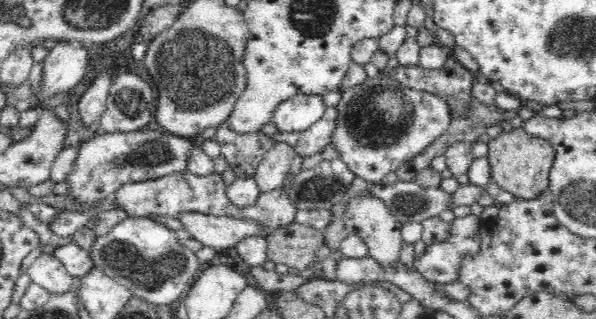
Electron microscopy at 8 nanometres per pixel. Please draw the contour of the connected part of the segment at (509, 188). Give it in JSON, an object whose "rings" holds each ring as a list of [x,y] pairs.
{"rings":[[[522,127],[501,133],[488,142],[488,160],[492,182],[496,183],[515,199],[531,200],[549,189],[550,169],[554,164],[555,150],[549,141],[532,136]]]}

